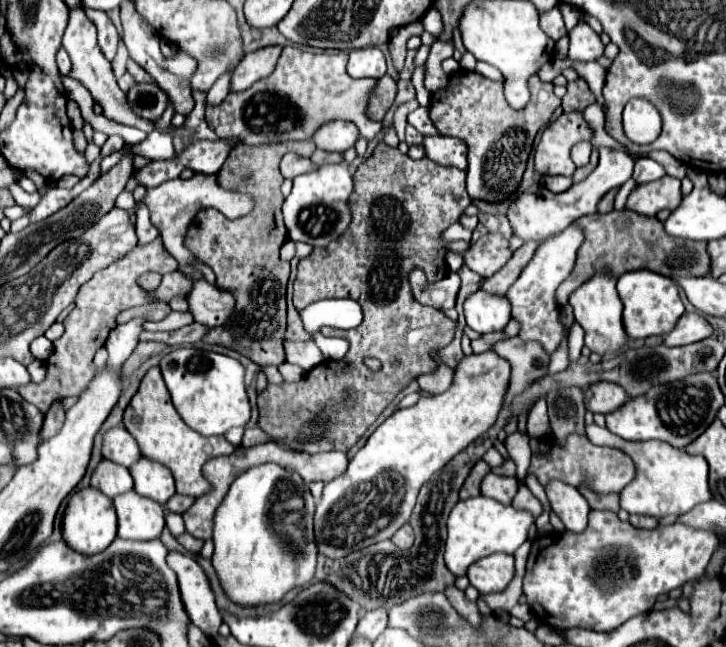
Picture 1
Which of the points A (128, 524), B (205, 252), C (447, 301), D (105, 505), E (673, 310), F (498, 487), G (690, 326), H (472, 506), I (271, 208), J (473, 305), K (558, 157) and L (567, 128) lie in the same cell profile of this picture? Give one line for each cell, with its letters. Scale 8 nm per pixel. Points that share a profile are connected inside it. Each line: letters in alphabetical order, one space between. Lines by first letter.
A
B I
C
D
E
F
G
H
J
K L

